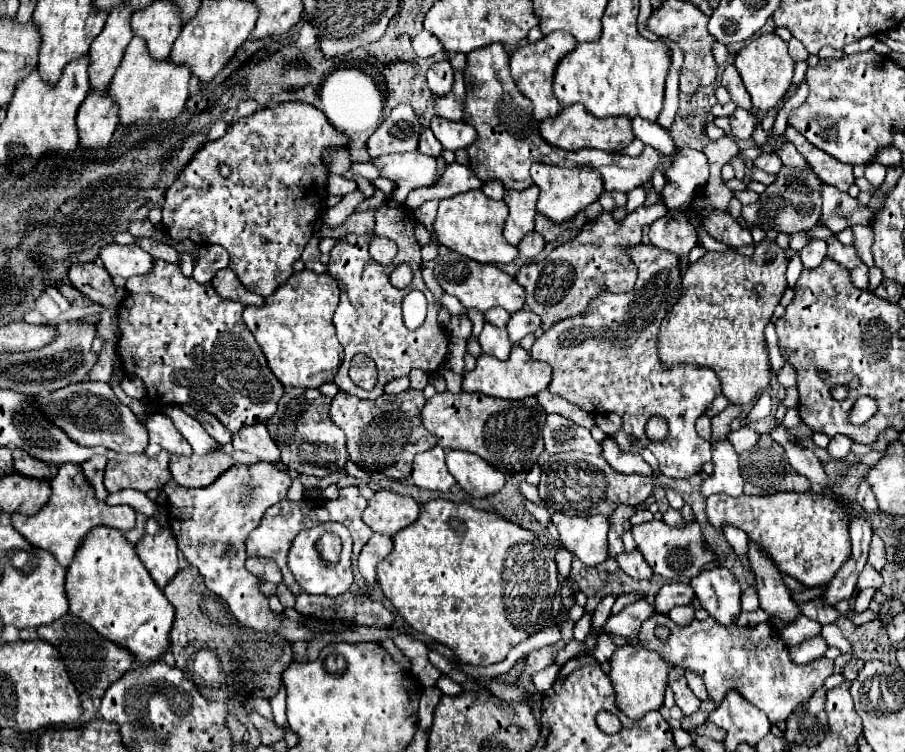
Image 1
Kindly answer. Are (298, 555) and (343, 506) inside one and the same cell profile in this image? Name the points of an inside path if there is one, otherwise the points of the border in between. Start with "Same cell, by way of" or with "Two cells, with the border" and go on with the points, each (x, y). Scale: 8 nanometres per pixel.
Two cells, with the border (288, 567), (287, 556), (298, 533), (329, 522), (341, 523), (350, 532), (353, 541), (352, 560)

